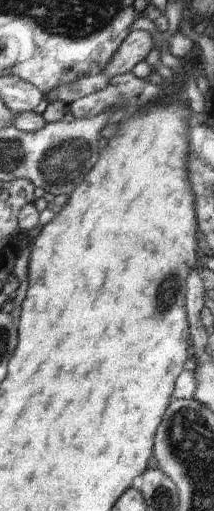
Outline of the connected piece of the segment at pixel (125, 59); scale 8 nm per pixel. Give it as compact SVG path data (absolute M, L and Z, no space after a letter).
M132 31L115 56L103 67L101 73L112 78L118 74L132 72L136 65L148 58L152 48L154 48L154 40L150 32Z

